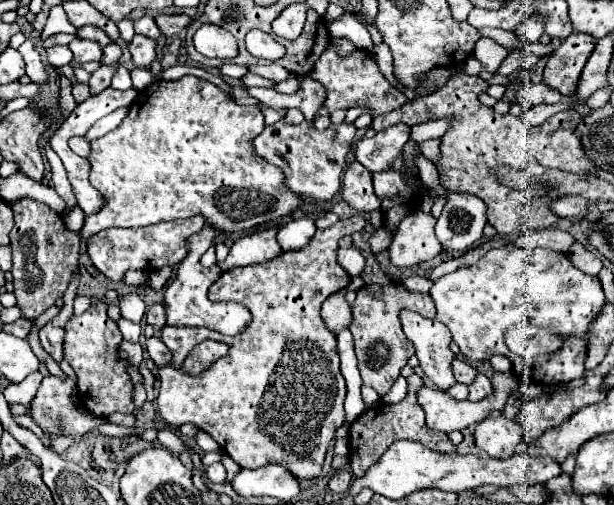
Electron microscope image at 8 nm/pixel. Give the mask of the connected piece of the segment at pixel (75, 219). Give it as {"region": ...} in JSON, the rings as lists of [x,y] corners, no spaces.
{"region":[[[74,207],[72,211],[68,211],[68,215],[66,215],[66,229],[80,231],[82,223],[84,223],[84,213],[80,211],[80,207]]]}

